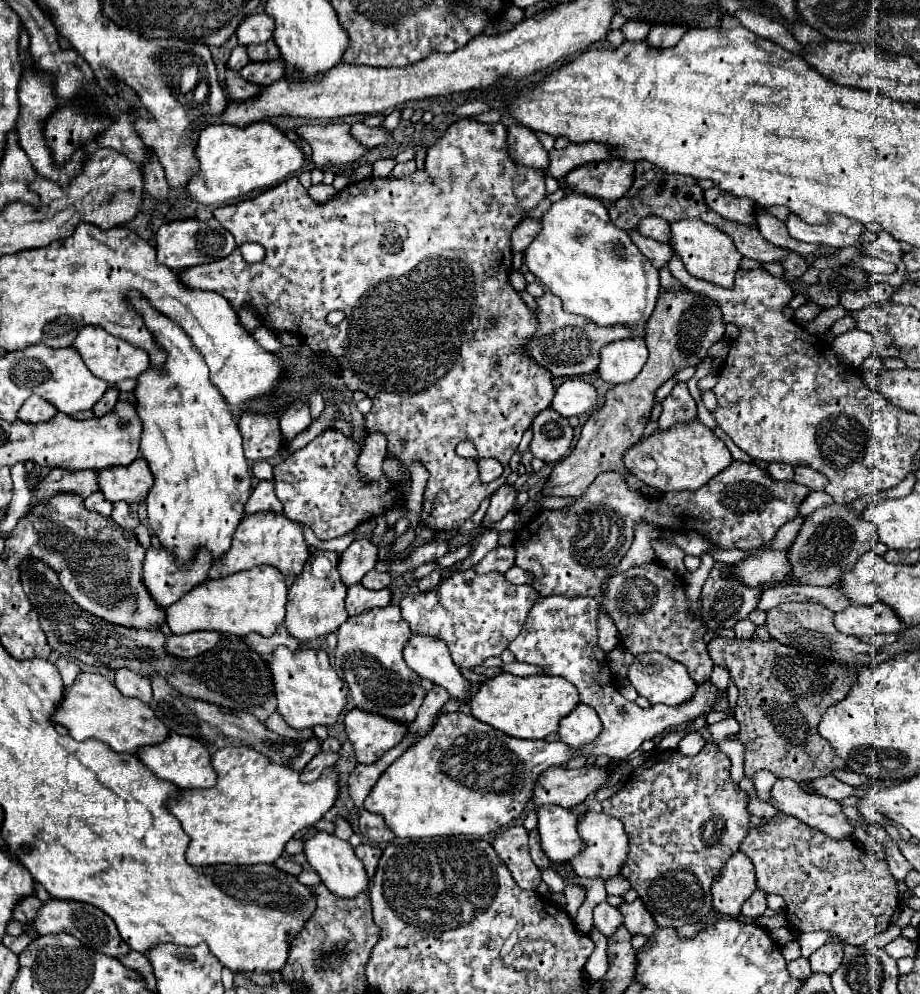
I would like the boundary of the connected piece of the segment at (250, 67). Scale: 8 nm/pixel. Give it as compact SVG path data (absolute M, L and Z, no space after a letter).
M283 60L273 62L249 62L239 70L239 74L257 86L269 86L283 78Z

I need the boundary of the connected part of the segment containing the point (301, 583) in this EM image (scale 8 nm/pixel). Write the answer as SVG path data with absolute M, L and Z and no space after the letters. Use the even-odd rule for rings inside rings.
M327 550L313 552L309 556L303 572L291 584L289 602L287 602L287 618L285 618L285 626L291 636L295 636L299 640L327 636L327 634L335 632L349 618L349 614L345 610L347 586L339 578L337 560L339 560L339 552L327 552Z

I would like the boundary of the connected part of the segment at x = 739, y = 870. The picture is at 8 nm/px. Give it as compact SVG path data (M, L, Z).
M735 852L727 860L725 868L719 872L717 880L713 882L713 888L711 888L711 892L713 892L713 910L717 910L721 914L727 914L727 916L737 916L741 912L743 902L753 894L753 890L755 890L755 868L743 852Z

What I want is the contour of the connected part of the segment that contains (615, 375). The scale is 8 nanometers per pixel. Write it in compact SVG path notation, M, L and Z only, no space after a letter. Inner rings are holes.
M625 338L601 348L599 376L609 384L633 380L647 362L647 346L643 338Z

